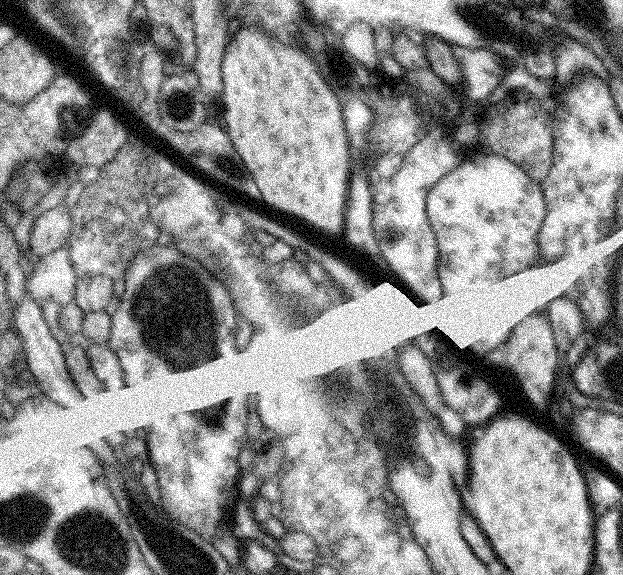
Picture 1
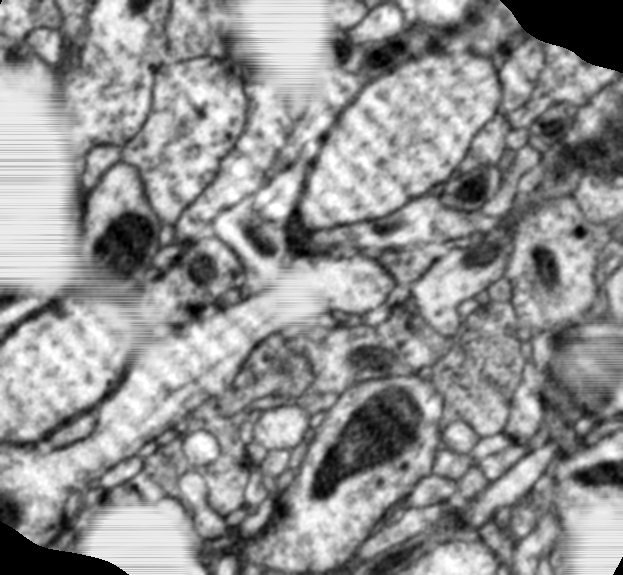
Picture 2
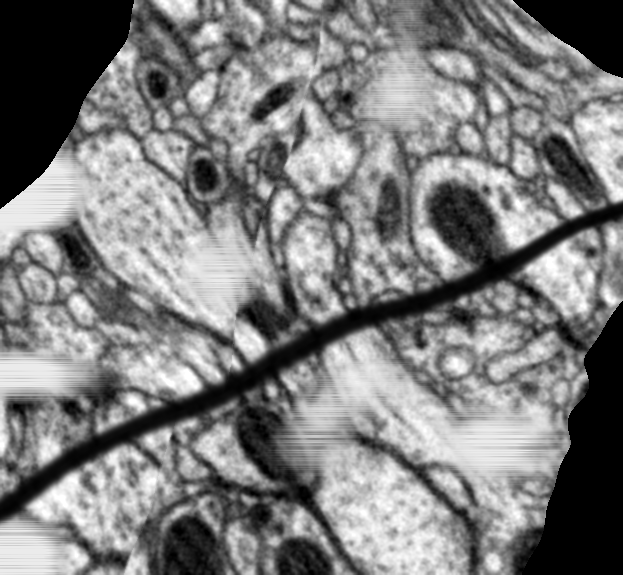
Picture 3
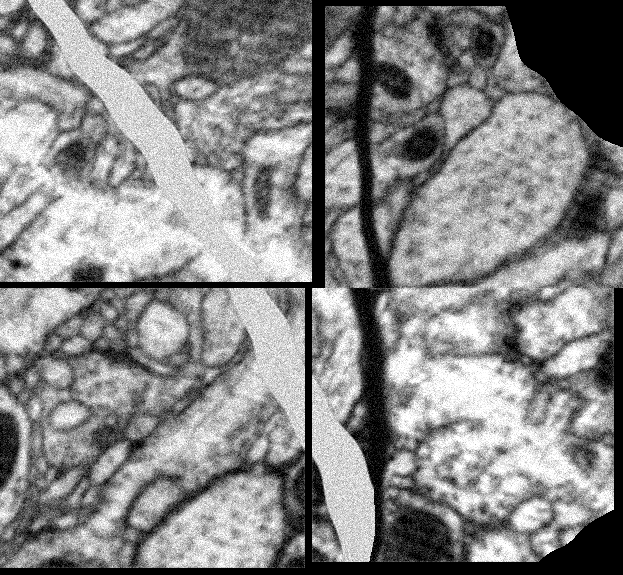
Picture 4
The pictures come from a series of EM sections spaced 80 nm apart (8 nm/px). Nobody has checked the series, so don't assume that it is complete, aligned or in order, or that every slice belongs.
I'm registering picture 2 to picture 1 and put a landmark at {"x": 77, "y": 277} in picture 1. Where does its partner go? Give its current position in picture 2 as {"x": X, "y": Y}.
{"x": 485, "y": 433}

